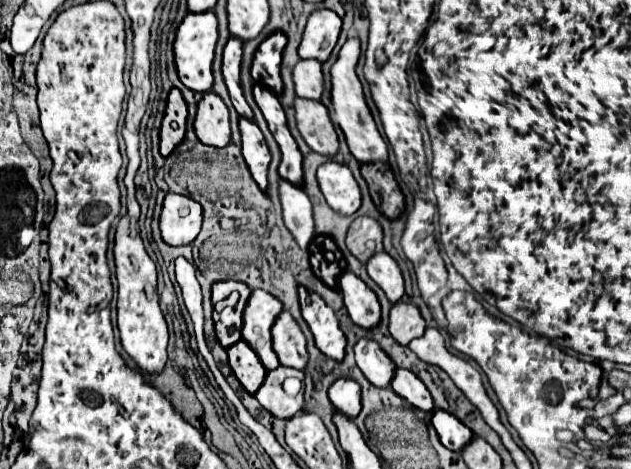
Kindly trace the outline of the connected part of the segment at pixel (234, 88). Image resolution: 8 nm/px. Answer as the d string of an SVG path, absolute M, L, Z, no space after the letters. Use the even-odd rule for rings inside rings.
M230 37L224 49L224 63L222 63L224 81L226 81L232 105L238 111L238 115L244 119L254 119L252 109L244 99L244 91L240 83L240 67L242 67L242 41L236 37Z

